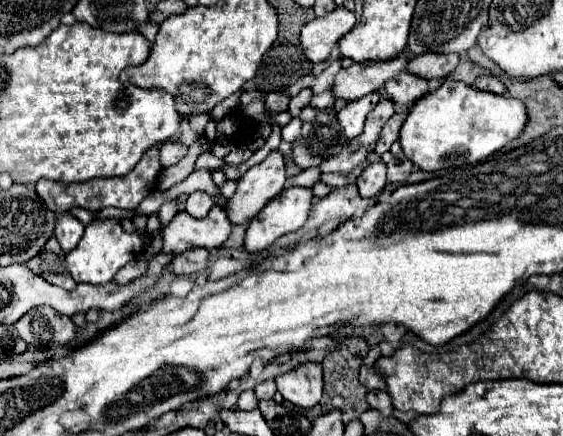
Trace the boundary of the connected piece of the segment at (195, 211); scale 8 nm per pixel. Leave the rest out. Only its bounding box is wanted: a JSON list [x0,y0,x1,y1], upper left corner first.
[185,191,215,219]

